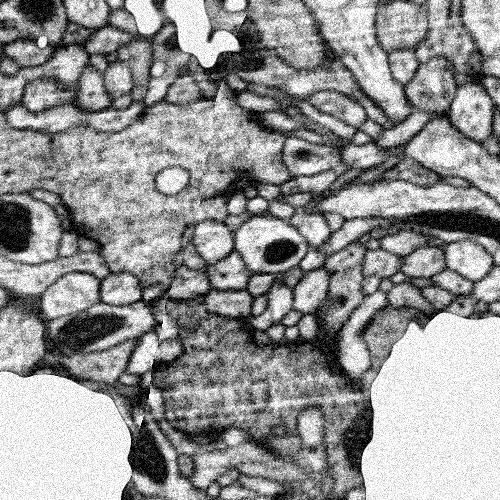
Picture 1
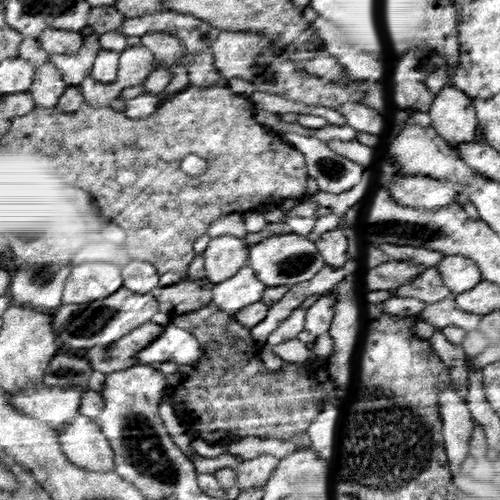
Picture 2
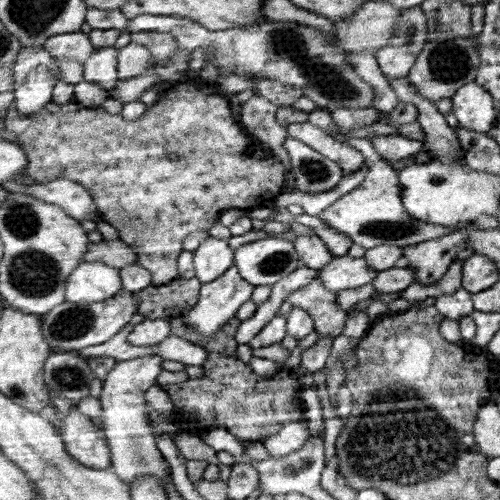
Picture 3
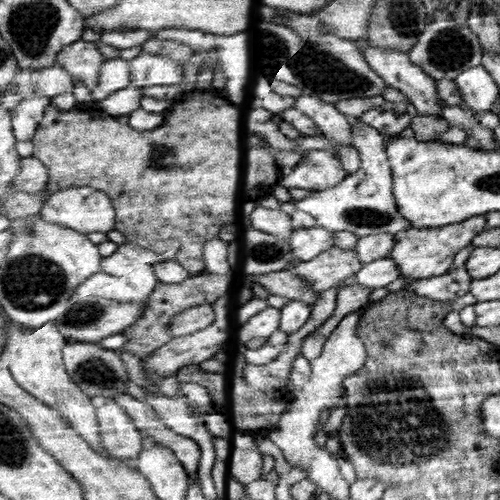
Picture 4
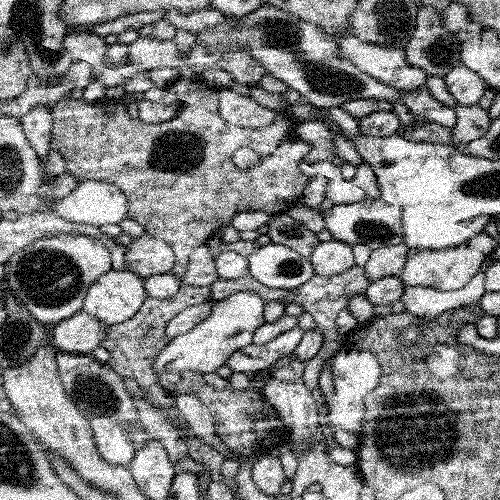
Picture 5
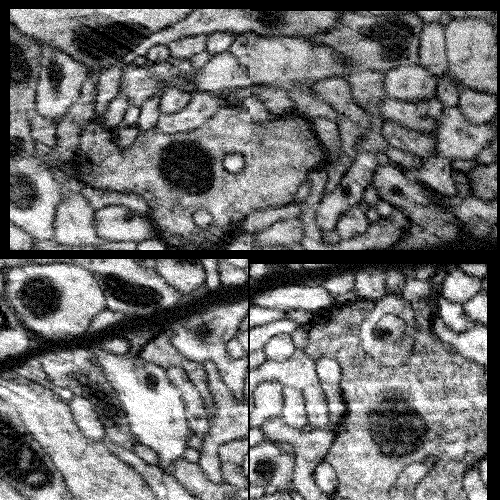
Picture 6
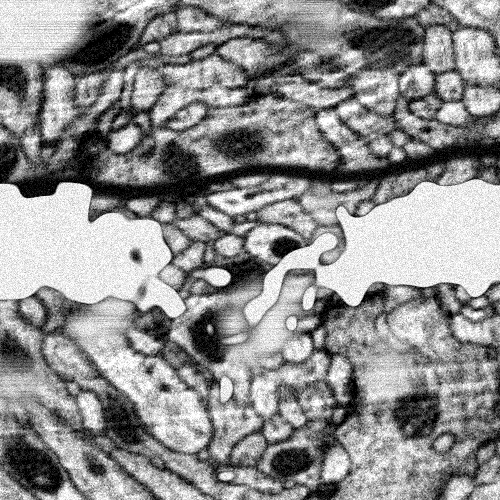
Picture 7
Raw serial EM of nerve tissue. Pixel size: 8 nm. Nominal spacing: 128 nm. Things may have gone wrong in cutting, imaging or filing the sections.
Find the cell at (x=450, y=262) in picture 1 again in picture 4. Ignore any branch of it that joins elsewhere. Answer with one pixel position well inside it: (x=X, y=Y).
(x=486, y=262)

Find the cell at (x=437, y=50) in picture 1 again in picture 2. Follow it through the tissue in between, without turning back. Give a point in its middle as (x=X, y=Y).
(x=426, y=19)

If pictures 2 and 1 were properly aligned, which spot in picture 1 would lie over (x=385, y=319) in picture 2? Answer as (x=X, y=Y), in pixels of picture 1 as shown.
(x=410, y=307)

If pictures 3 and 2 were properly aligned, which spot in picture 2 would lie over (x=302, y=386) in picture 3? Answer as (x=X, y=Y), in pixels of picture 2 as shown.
(x=320, y=387)

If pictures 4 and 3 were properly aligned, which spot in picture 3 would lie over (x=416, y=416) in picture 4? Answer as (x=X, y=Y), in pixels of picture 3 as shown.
(x=419, y=426)

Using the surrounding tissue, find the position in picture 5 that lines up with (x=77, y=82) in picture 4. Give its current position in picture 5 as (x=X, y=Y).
(x=90, y=77)

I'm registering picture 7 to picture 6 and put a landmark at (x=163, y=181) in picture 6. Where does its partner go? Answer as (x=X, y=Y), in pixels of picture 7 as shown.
(x=154, y=177)

